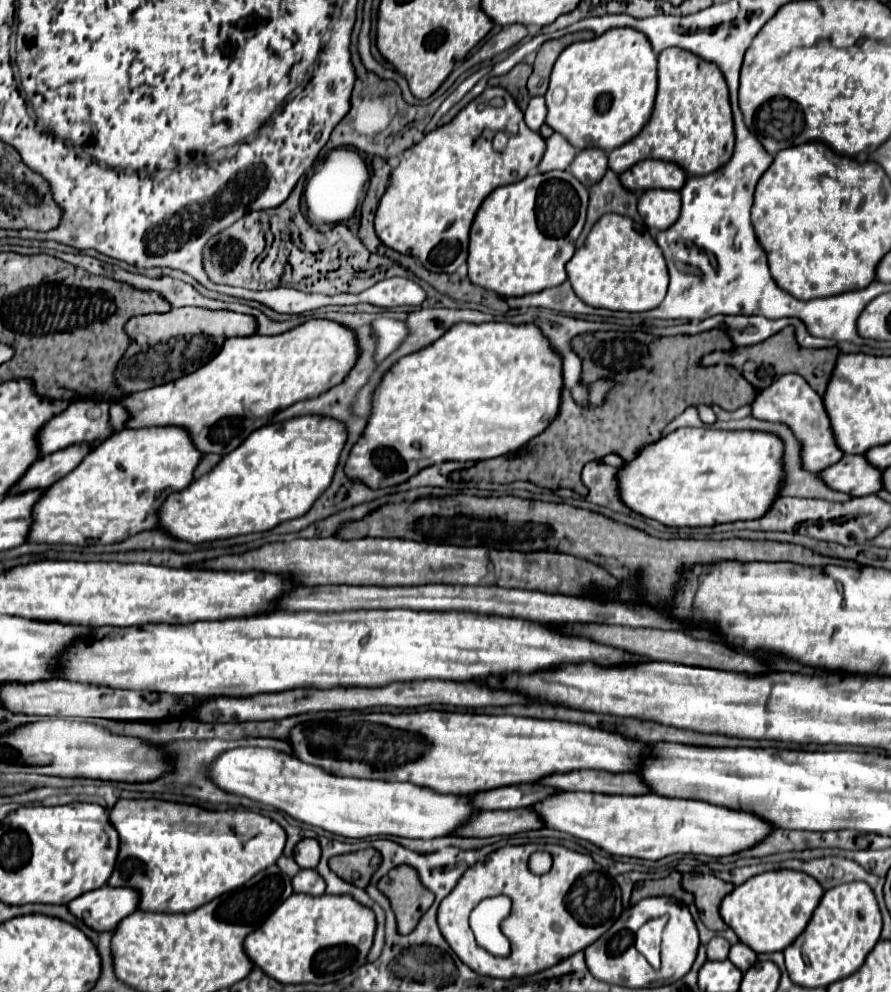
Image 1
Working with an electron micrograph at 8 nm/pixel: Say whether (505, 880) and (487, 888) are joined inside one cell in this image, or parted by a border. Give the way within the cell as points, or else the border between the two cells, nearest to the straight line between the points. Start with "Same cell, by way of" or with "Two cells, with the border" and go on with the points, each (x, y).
Same cell, by way of (499, 881), (488, 889)

